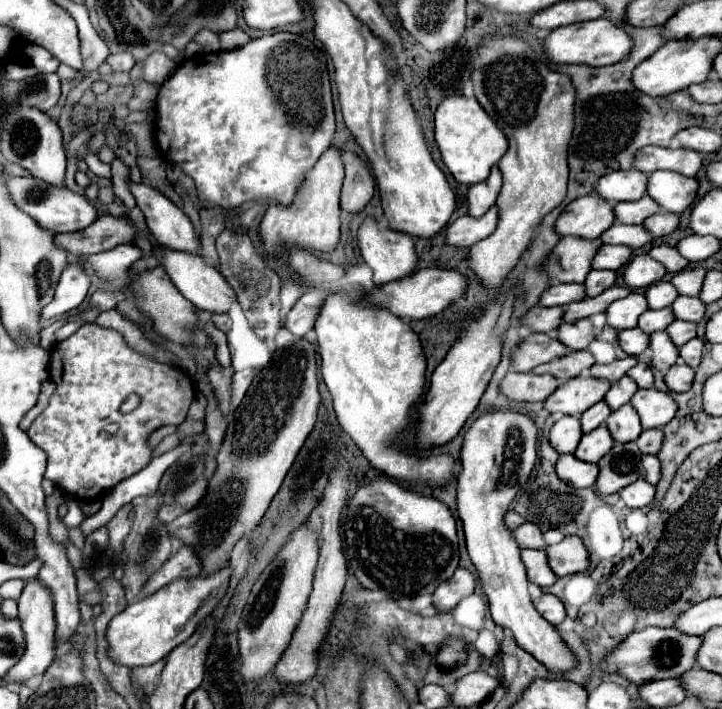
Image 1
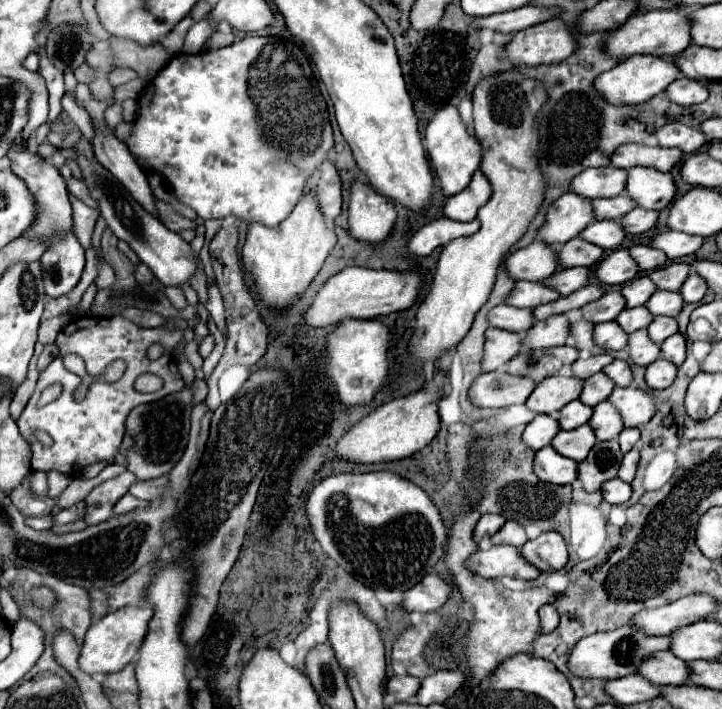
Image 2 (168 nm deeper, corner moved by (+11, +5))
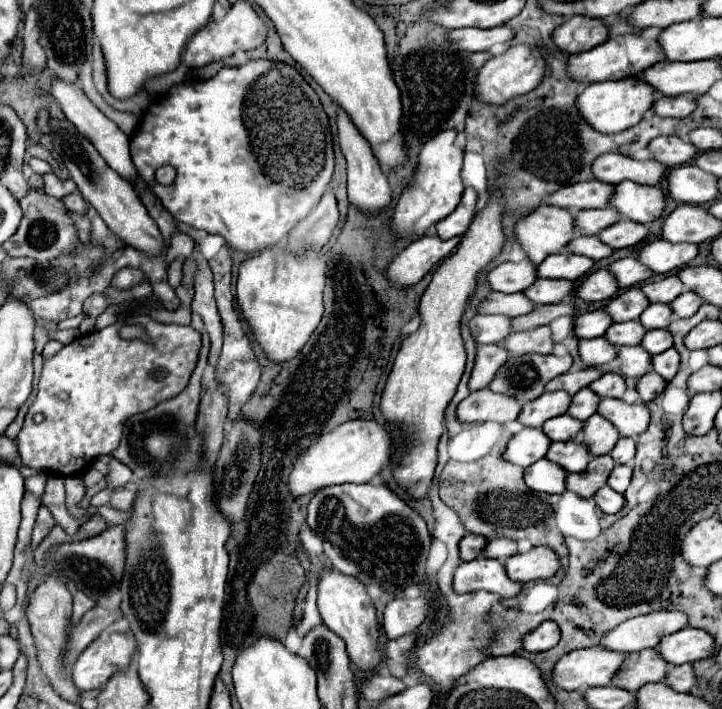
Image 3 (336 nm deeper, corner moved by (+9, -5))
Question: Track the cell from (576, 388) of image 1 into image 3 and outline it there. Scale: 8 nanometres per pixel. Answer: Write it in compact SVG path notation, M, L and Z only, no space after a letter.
M544 392L536 400L524 404L518 422L528 428L542 428L542 424L554 416L560 416L570 406L570 396L566 392Z

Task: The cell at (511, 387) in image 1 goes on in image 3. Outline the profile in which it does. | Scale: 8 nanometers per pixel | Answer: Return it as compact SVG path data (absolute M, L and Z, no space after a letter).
M488 388L470 392L456 408L456 418L460 422L510 422L518 418L522 406L510 396L494 394Z

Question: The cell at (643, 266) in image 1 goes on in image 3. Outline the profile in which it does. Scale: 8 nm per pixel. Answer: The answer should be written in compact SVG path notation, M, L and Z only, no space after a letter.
M602 268L584 278L584 282L576 290L576 296L586 302L602 302L610 300L616 292L618 284L614 284L614 276L610 276L610 272Z

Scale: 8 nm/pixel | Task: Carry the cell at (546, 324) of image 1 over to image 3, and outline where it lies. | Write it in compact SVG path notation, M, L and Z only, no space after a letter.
M476 314L468 328L472 332L472 338L476 344L496 344L510 332L510 318L508 316L484 316Z

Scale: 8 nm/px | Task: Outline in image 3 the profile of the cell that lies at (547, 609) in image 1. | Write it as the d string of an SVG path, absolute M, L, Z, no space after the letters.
M546 620L546 622L542 622L538 628L534 628L532 632L528 632L522 638L522 646L528 652L544 652L544 650L554 648L558 644L558 640L560 640L558 624Z

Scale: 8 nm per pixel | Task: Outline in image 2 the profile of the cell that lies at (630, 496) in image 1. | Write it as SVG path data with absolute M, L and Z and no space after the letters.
M614 478L612 482L606 482L602 486L602 494L604 494L604 500L610 504L624 504L632 496L632 486L620 478Z

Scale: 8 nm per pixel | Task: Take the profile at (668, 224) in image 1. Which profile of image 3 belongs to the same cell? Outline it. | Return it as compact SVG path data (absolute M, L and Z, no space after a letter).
M618 220L616 224L612 224L610 228L604 228L598 238L614 248L614 250L620 250L620 248L626 248L626 246L634 246L638 244L644 236L648 234L648 228L644 224L638 224L638 222L630 222L630 220Z

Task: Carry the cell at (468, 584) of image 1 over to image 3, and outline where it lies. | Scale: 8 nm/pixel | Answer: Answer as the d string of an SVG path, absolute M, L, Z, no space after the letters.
M396 598L384 610L384 634L388 640L400 638L416 630L428 616L426 598Z

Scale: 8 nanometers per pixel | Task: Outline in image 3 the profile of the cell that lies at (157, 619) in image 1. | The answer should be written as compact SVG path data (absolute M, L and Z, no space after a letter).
M112 632L106 640L94 640L72 666L72 680L80 692L102 688L110 676L122 670L136 648L136 640L122 632Z

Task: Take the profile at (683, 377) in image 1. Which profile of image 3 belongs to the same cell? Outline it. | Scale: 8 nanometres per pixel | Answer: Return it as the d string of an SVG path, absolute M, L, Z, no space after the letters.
M648 372L642 378L638 378L636 382L636 392L640 396L640 402L648 404L654 400L654 396L658 396L662 392L662 388L666 386L666 382L656 374L656 372Z

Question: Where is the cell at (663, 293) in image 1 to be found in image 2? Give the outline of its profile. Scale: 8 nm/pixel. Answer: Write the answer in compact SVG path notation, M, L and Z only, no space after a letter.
M638 276L622 288L622 294L626 298L626 308L644 306L654 292L656 292L656 286L648 276Z

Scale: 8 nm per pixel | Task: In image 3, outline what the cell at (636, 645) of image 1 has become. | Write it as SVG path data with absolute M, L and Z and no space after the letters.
M598 646L574 650L558 660L558 664L552 670L552 682L562 690L580 688L580 692L592 686L570 686L570 684L610 684L624 656L626 654L606 652L604 648Z

